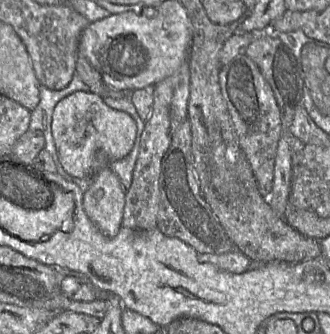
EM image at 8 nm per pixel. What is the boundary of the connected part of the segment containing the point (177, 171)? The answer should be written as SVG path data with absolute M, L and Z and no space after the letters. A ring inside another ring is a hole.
M187 119L174 131L170 146L161 161L159 188L156 228L164 235L182 240L197 253L222 254L236 248L202 195L194 169L191 126Z

